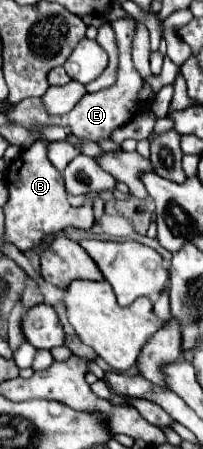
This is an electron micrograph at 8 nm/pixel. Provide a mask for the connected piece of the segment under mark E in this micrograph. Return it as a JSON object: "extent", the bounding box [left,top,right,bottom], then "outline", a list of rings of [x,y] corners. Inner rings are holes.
{"extent":[63,18,143,141],"outline":[[[121,18],[115,23],[111,23],[115,33],[117,33],[117,45],[119,45],[119,69],[117,69],[117,81],[115,85],[101,89],[97,93],[87,93],[77,105],[75,109],[71,109],[71,113],[63,115],[63,123],[67,127],[71,127],[71,133],[79,139],[87,139],[87,141],[101,141],[101,139],[109,139],[109,135],[131,121],[133,115],[137,115],[139,111],[139,101],[137,101],[137,93],[143,87],[143,77],[137,73],[132,61],[132,40],[135,35],[135,21],[131,18]]]}

